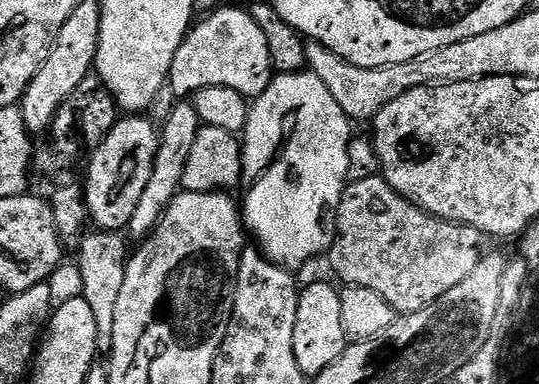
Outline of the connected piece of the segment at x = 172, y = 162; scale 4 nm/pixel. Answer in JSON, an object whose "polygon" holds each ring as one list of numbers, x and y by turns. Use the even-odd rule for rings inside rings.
{"polygon":[[178,103,178,106,166,117,166,122,160,125,160,136,158,139,158,150,156,159,152,167,152,179,148,179,148,187,144,187,144,195,140,195,140,203,136,203,136,211,132,215,128,226,128,233,131,238,145,239,153,233,158,225,158,220,162,218,162,213,170,204,172,199,177,197,182,189,182,175,184,173,184,163,188,161,188,154,192,151,192,143,196,143,196,135,202,130,203,123,200,115,196,115,196,107,192,103]]}

